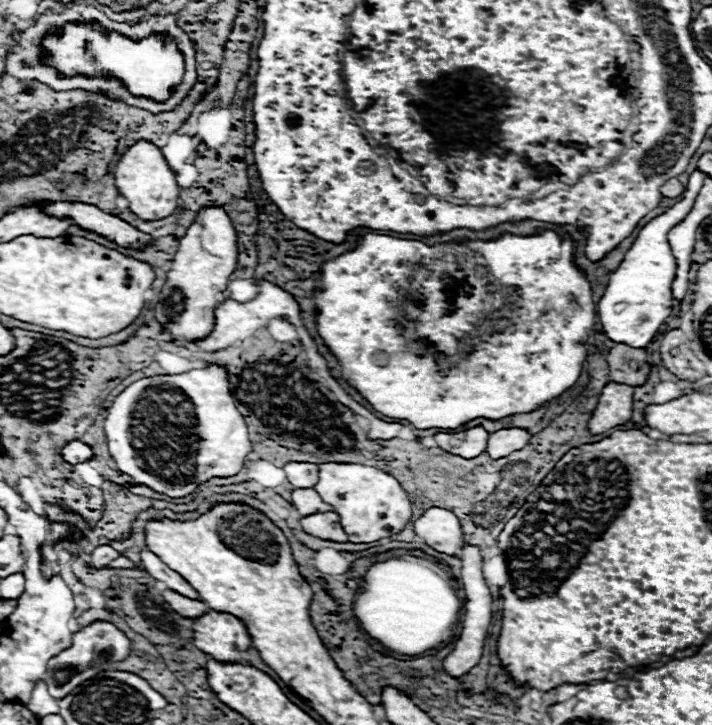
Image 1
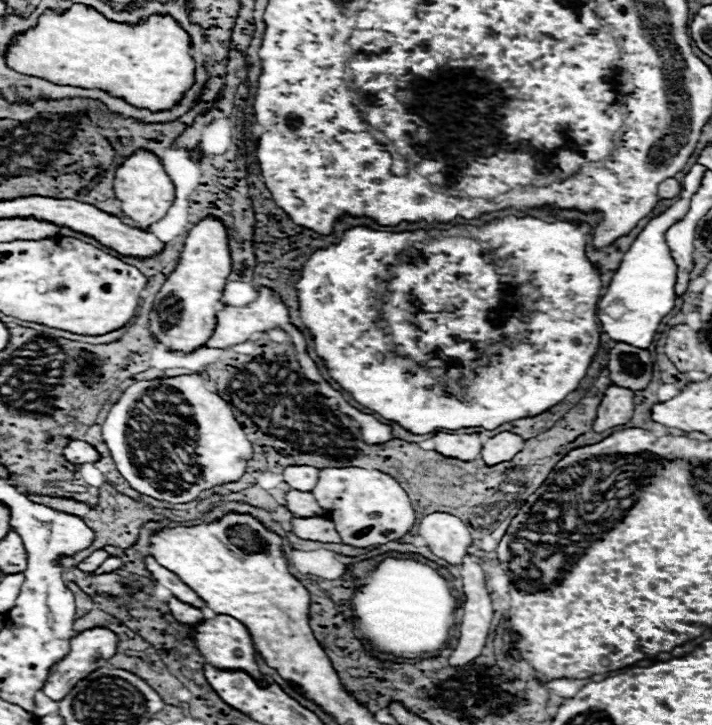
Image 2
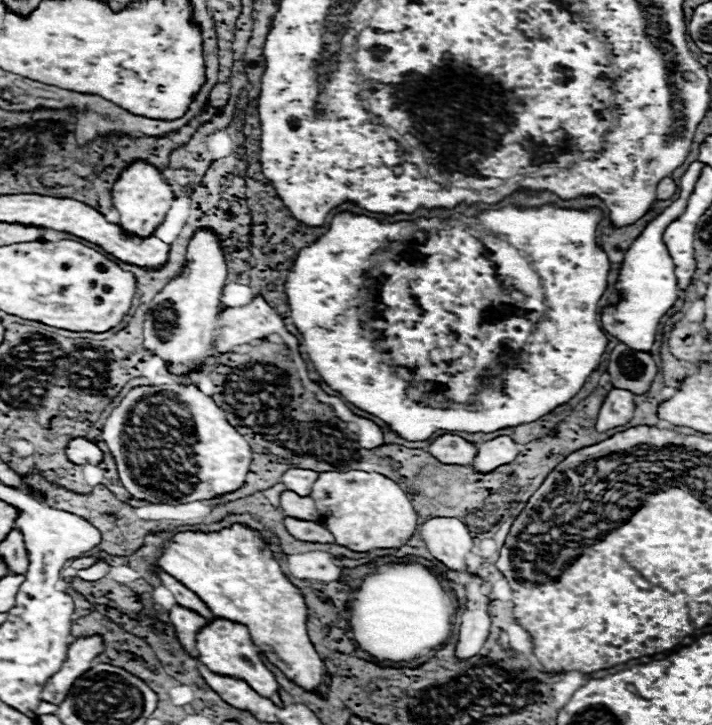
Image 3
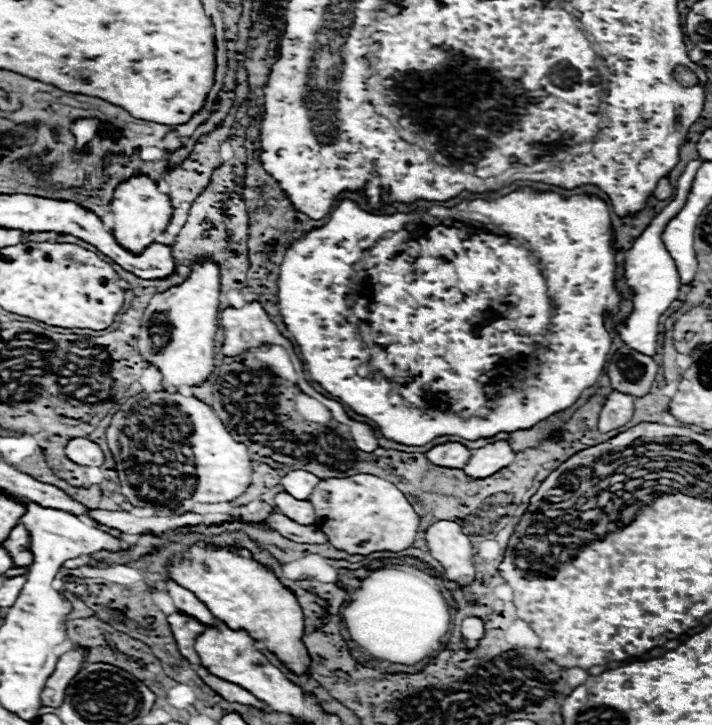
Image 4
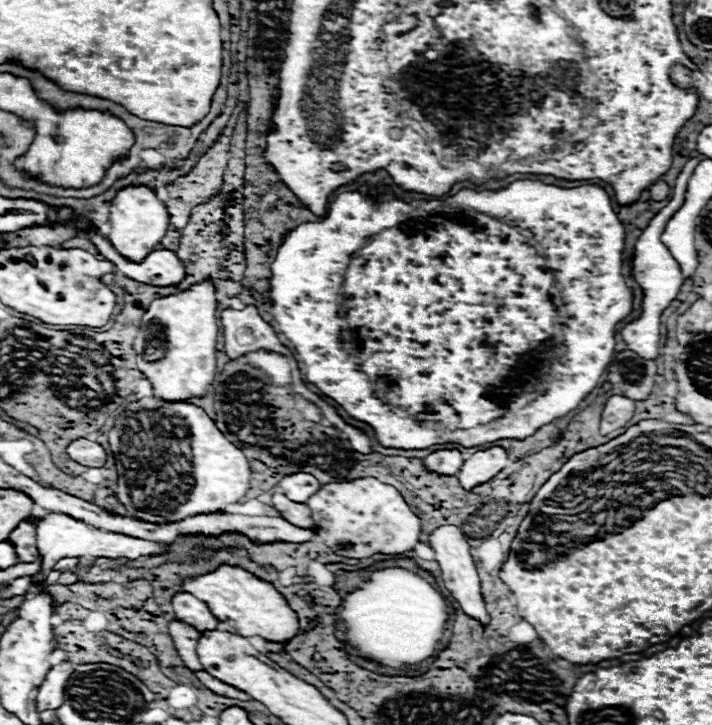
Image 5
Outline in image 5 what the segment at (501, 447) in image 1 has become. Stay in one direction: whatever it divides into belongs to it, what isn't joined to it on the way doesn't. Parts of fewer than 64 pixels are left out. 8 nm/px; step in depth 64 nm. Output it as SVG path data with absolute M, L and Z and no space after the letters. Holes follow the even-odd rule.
M492 446L488 450L480 450L476 454L472 454L460 468L458 482L464 490L472 490L484 482L488 482L490 478L494 478L500 470L504 470L508 466L508 456L500 446Z

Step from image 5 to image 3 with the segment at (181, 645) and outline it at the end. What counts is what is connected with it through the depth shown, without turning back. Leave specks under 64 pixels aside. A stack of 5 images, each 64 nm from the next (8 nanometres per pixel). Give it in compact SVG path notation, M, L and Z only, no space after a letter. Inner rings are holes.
M174 606L170 610L170 622L176 630L176 636L180 640L180 644L184 646L184 652L196 656L196 650L194 650L194 644L196 644L196 630L200 630L200 626L208 624L206 618L198 616L196 612L184 608L184 606Z

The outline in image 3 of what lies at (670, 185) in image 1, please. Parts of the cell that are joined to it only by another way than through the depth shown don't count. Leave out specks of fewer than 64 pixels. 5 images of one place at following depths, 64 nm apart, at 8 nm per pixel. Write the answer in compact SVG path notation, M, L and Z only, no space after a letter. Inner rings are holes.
M664 178L664 180L658 182L658 190L656 190L656 196L658 198L668 200L668 198L674 196L674 192L676 192L676 184L674 184L672 178Z

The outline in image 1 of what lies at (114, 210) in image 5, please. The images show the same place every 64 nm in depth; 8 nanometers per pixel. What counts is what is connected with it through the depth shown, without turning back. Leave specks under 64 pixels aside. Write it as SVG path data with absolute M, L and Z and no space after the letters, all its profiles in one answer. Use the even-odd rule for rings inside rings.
M144 140L134 144L118 162L114 176L118 192L128 200L128 210L136 214L140 220L162 220L176 210L176 178L170 172L170 166L166 164L162 152L154 144Z

